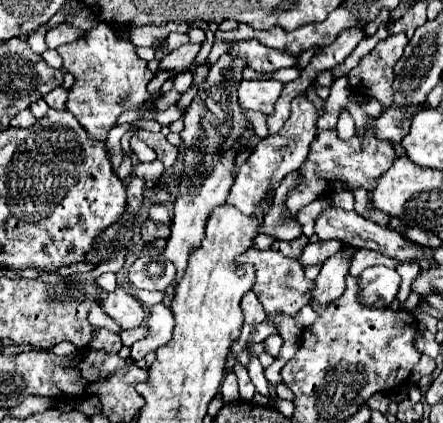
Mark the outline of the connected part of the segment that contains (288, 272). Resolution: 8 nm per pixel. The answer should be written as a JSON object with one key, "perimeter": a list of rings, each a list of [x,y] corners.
{"perimeter":[[[267,249],[267,251],[253,251],[255,253],[255,273],[257,273],[257,281],[253,285],[255,295],[259,297],[261,305],[267,311],[267,321],[273,323],[273,317],[277,313],[287,313],[287,315],[295,315],[301,307],[305,307],[311,299],[311,289],[315,287],[315,281],[309,281],[303,273],[303,267],[299,265],[297,259],[285,257],[279,251]]]}

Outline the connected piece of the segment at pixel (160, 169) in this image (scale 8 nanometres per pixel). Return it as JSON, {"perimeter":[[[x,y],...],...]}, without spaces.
{"perimeter":[[[153,161],[153,163],[139,163],[139,167],[135,169],[135,175],[137,177],[143,177],[147,181],[153,181],[157,183],[165,173],[165,167],[161,161]]]}

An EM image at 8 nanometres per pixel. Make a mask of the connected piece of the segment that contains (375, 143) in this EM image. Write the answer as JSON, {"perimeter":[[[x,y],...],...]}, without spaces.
{"perimeter":[[[373,119],[367,125],[365,137],[353,137],[349,141],[341,141],[337,137],[335,129],[333,131],[321,131],[319,137],[311,143],[309,157],[303,163],[303,169],[301,169],[303,181],[295,191],[289,193],[285,205],[287,205],[289,213],[295,217],[301,207],[309,205],[311,201],[315,201],[323,195],[331,195],[339,189],[353,191],[355,187],[365,187],[367,191],[373,191],[381,173],[387,171],[391,165],[393,165],[393,149],[389,145],[389,141],[375,139]]]}

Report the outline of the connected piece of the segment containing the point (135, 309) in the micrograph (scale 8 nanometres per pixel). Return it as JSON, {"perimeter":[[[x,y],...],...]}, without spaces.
{"perimeter":[[[117,287],[113,293],[109,293],[107,299],[103,299],[101,307],[123,329],[139,327],[141,321],[143,321],[143,317],[145,317],[141,303],[125,287]]]}

